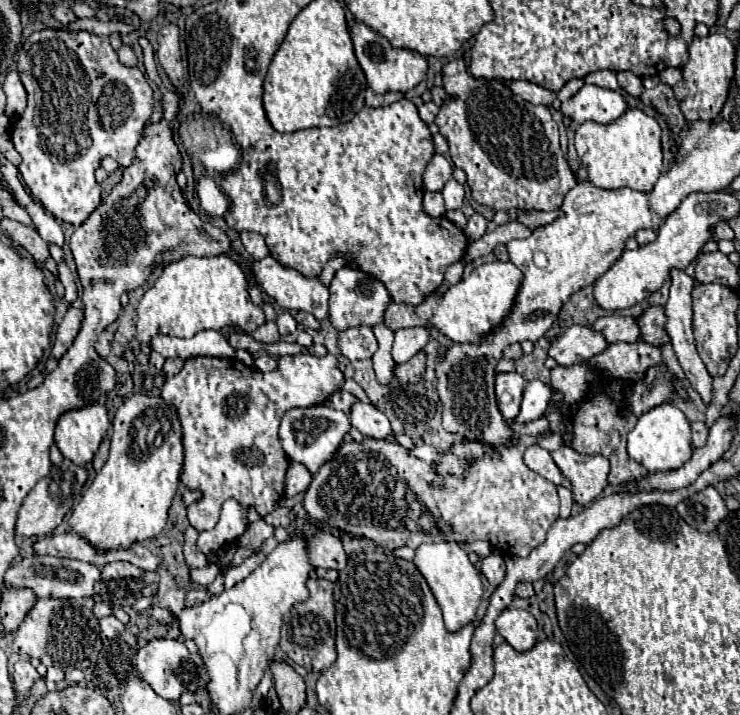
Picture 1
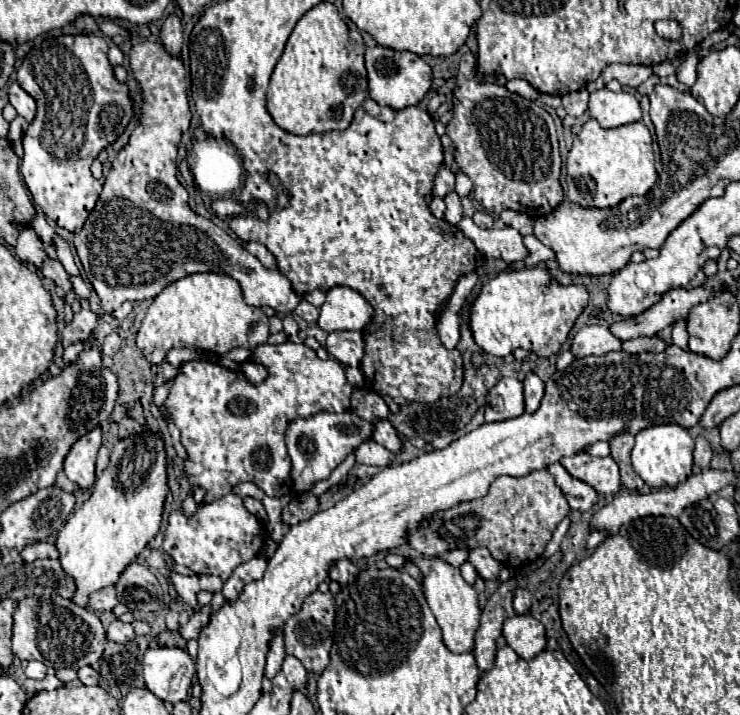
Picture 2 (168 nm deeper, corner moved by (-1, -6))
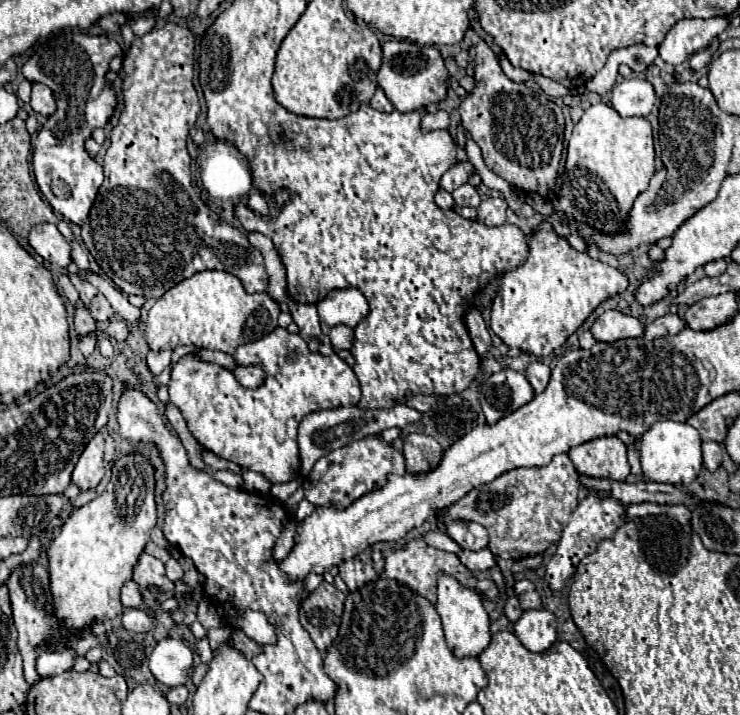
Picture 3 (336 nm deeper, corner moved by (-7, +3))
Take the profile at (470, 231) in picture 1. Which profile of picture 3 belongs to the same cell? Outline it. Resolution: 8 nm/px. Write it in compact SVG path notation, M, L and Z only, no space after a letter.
M503 197L483 199L481 205L477 207L477 221L481 221L487 227L503 225L505 223L505 211L507 211L507 203Z

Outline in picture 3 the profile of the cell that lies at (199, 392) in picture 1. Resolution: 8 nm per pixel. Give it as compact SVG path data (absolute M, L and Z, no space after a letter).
M277 327L263 339L255 343L247 343L235 351L237 365L261 365L265 371L265 381L259 389L245 389L235 375L215 363L203 361L195 355L185 355L177 361L171 371L169 381L169 399L175 407L179 407L183 419L187 421L193 437L211 453L221 459L233 461L243 469L251 469L261 473L271 483L287 483L293 481L299 473L299 451L297 451L297 425L299 421L317 411L317 409L333 409L357 405L361 399L361 387L353 373L353 369L339 355L321 355L319 351L309 351L303 337L289 333L287 329Z

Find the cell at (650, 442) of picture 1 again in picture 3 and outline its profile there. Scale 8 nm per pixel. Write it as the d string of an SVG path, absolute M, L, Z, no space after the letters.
M657 421L641 437L641 467L643 467L643 475L655 483L689 485L703 467L701 437L697 429L693 429L689 423Z

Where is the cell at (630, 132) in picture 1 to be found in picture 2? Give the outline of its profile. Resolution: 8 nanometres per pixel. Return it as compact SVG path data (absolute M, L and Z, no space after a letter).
M587 120L567 154L565 198L583 208L613 208L629 196L645 196L655 184L651 134L643 122L619 128L601 128L597 120Z

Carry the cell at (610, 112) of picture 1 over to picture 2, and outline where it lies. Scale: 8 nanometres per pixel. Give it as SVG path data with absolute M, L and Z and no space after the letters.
M603 88L593 92L589 98L589 112L603 128L617 128L641 120L639 100L625 90L611 92Z

